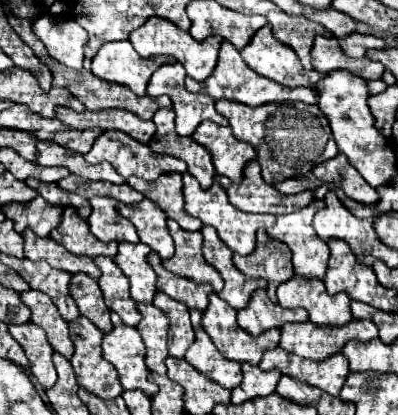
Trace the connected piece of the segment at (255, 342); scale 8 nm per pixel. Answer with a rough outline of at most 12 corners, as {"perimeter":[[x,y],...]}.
{"perimeter":[[209,295],[203,329],[223,357],[257,365],[279,329],[251,337],[237,311]]}

